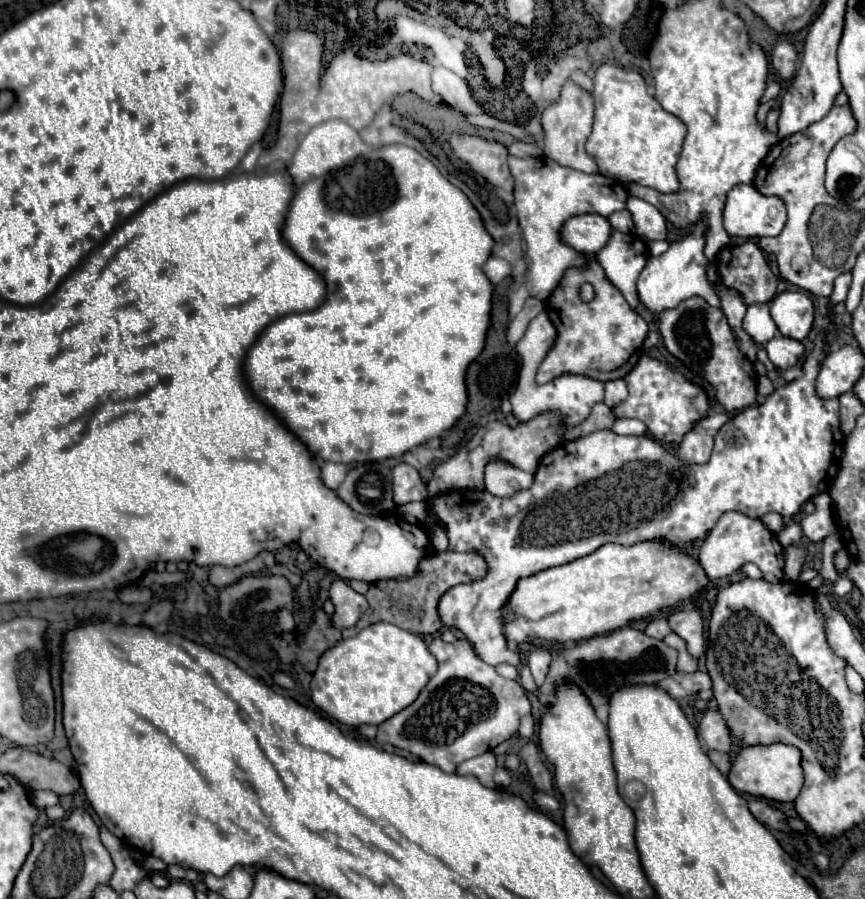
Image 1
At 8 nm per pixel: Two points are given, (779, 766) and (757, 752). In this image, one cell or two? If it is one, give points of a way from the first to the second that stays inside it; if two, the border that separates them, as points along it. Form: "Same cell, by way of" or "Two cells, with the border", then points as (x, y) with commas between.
Same cell, by way of (768, 765)

